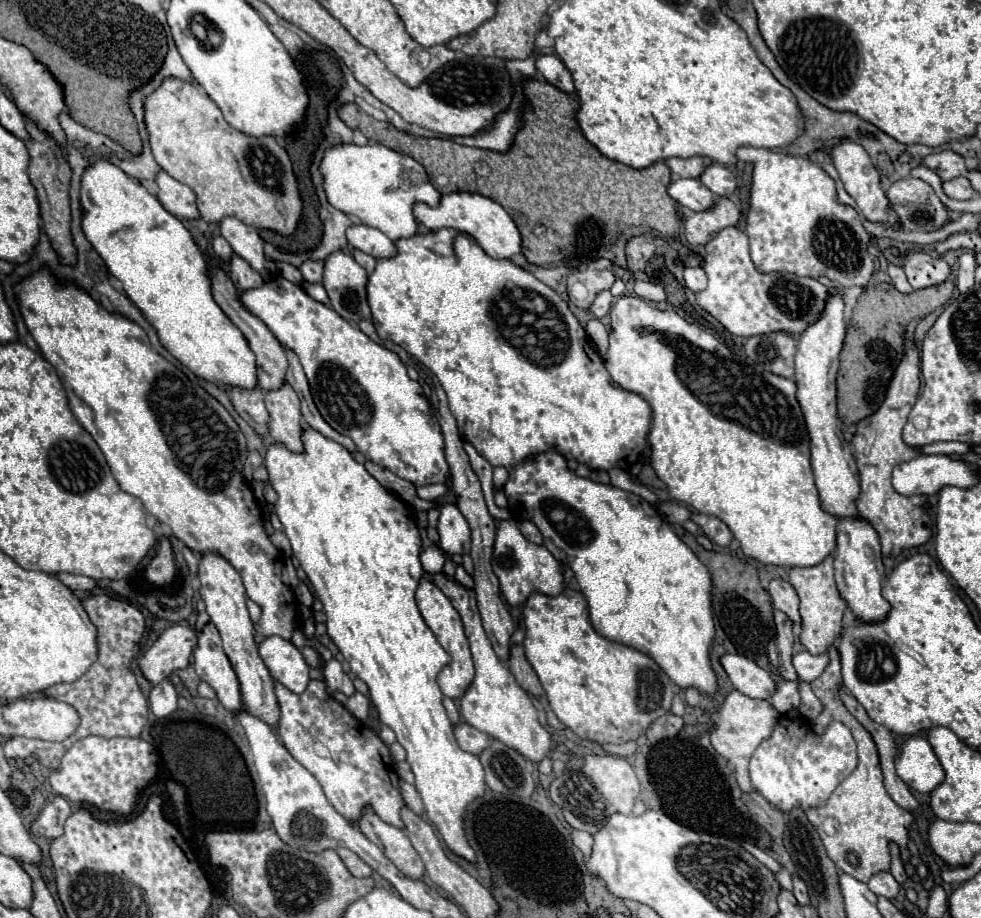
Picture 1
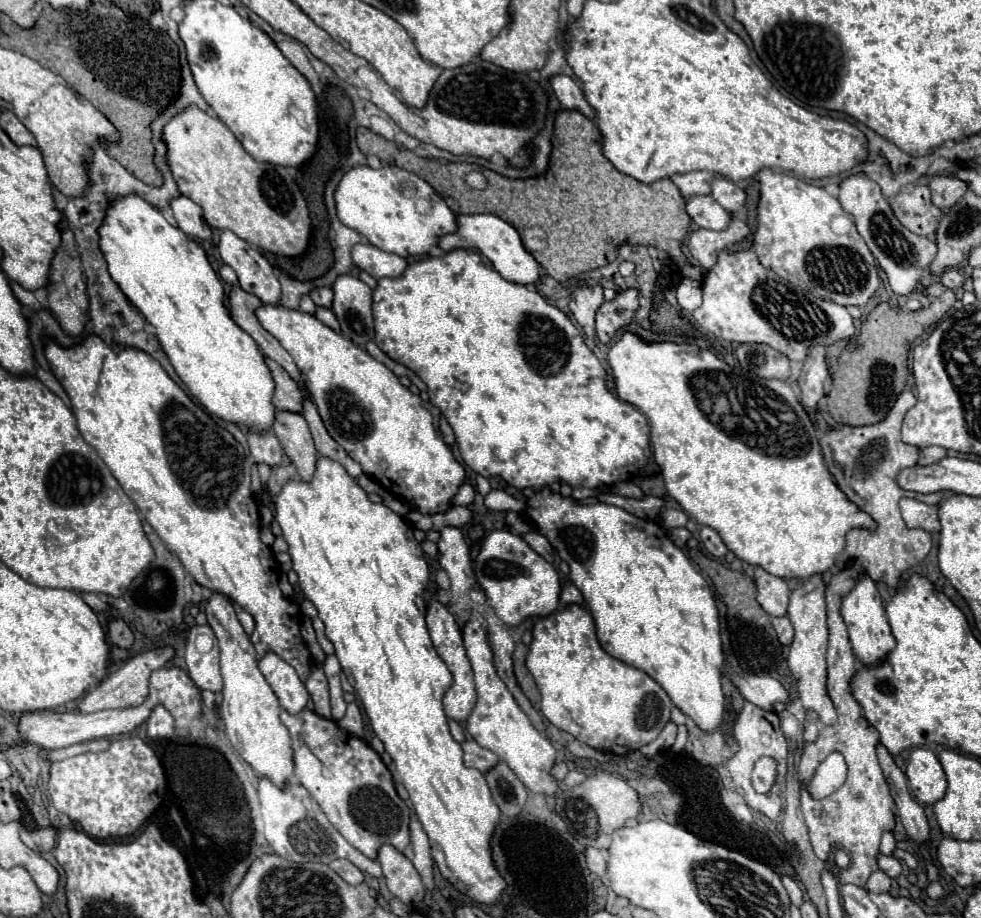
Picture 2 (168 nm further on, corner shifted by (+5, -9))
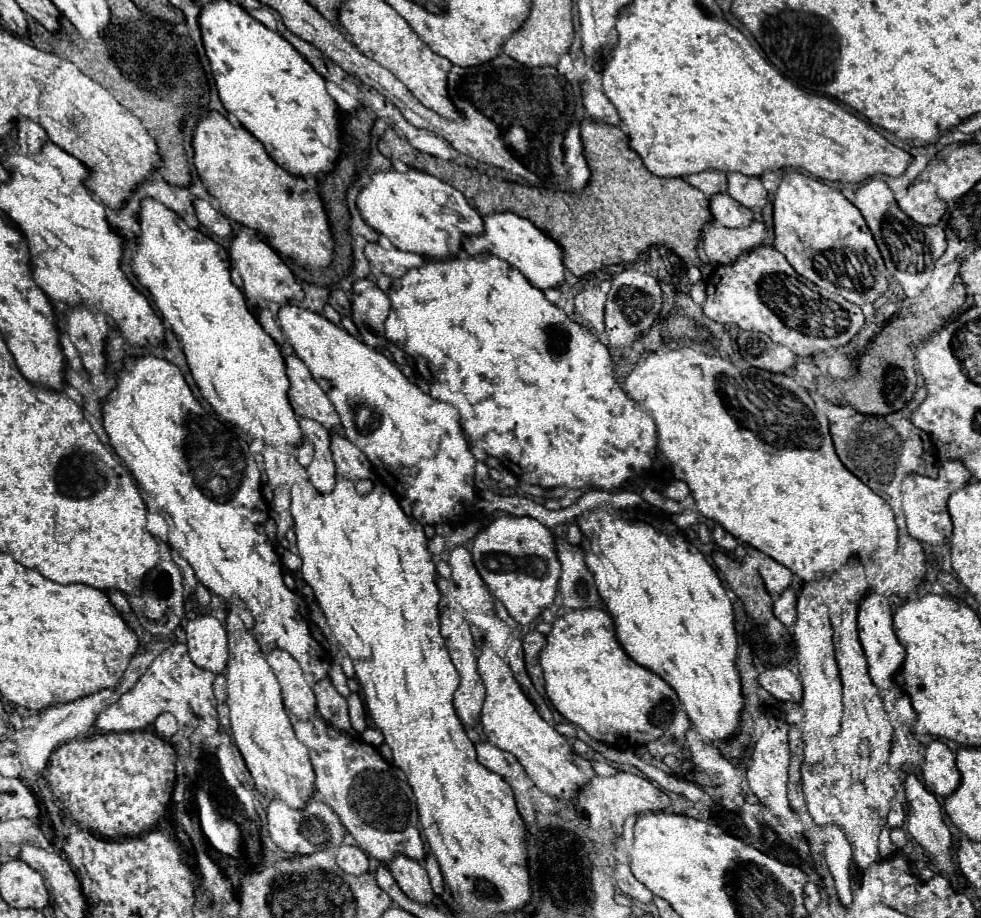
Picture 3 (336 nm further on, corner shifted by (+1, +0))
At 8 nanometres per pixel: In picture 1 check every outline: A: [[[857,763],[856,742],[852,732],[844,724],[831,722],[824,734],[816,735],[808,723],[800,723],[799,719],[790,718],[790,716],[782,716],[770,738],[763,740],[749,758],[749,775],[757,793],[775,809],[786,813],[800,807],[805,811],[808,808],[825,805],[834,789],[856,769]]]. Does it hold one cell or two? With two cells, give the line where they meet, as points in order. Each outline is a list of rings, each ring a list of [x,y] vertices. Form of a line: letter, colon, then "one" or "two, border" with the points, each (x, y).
A: one

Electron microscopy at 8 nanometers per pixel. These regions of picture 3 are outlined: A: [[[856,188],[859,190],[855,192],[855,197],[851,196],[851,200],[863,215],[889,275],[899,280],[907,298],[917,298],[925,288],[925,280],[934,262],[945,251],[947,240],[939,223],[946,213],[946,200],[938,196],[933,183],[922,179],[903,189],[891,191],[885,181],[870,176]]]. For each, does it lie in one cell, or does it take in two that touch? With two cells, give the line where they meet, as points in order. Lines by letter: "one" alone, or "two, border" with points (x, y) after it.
A: two, border (894, 191), (896, 203), (915, 221), (926, 226), (938, 224)

